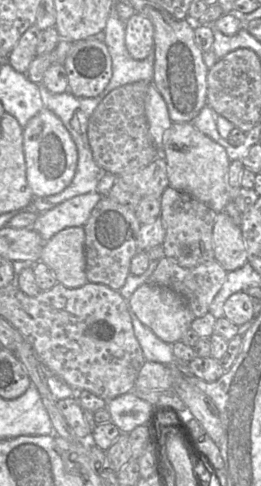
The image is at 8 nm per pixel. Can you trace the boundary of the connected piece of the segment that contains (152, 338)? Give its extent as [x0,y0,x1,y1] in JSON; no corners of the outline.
[129,307,174,365]

